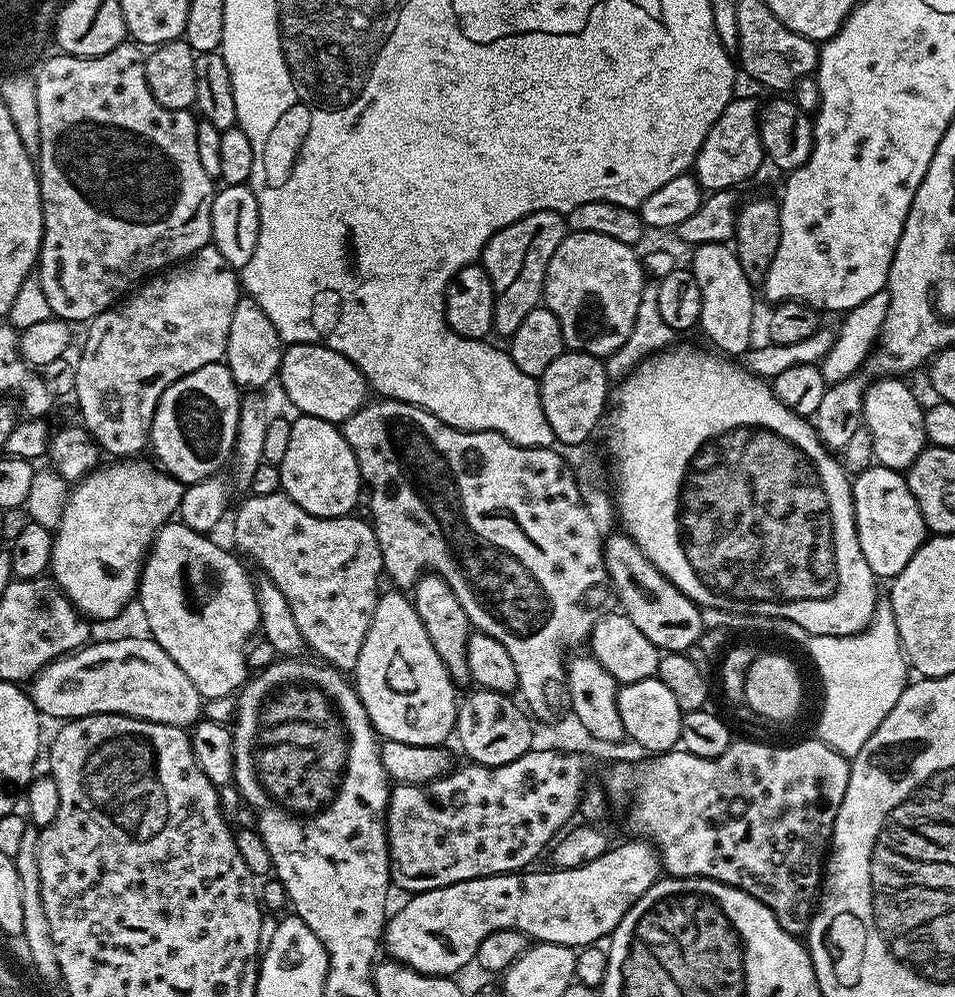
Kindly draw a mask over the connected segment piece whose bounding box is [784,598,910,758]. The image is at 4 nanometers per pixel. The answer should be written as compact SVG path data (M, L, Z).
M881 599L867 628L853 636L839 636L837 640L808 640L808 632L794 622L784 624L784 632L796 632L796 636L800 636L799 647L808 651L824 683L819 739L844 756L856 756L858 750L866 746L866 738L878 730L882 718L894 710L894 702L902 698L902 690L910 683L910 665L904 659L891 599Z

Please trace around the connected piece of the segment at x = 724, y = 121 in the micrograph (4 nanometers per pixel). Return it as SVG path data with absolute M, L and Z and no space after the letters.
M733 98L726 110L710 126L710 134L706 134L706 142L696 155L694 175L701 189L708 192L727 192L735 189L735 184L748 180L765 163L764 147L760 141L760 125L758 123L758 104L752 100Z

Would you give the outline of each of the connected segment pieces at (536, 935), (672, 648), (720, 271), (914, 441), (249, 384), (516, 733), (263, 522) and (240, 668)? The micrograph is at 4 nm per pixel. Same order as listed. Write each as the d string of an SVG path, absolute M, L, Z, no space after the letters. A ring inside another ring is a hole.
M643 838L629 839L629 844L620 844L609 847L608 851L603 852L594 862L586 862L586 866L577 868L557 868L553 867L552 872L532 872L533 870L521 870L518 872L504 872L500 876L483 876L482 878L470 878L466 882L452 883L450 886L438 887L437 890L426 890L409 895L408 900L400 909L391 913L384 929L383 947L388 948L387 955L395 960L398 964L405 964L408 968L413 968L416 972L421 972L424 976L446 976L455 977L462 968L471 964L476 959L476 954L483 939L488 938L490 934L497 933L498 930L514 929L527 936L529 939L539 943L566 945L568 947L583 948L595 945L609 937L617 928L618 922L625 917L626 910L630 908L642 896L650 886L654 886L656 880L661 879L662 865L660 862L660 853L649 841Z
M619 535L604 540L604 565L608 568L614 596L620 599L623 615L628 616L661 653L687 653L706 632L700 605L671 584L652 565L650 558L646 558L644 551L637 548L631 536Z
M697 244L690 261L694 278L698 278L698 286L702 290L702 314L699 331L708 335L711 347L720 354L740 352L744 354L753 347L752 315L756 312L756 304L752 301L754 286L743 273L735 251L728 244Z
M876 378L864 389L863 427L872 439L875 463L882 468L907 470L928 444L924 425L924 408L920 400L900 378Z
M241 295L230 317L230 334L226 338L224 351L224 360L236 387L241 390L264 390L271 380L273 383L277 379L285 347L278 330L274 330L274 322L266 318L266 310L262 310L262 306L258 306L251 296Z
M472 690L465 700L463 697L459 701L454 736L460 739L460 748L469 756L467 759L471 763L487 768L506 766L506 762L514 762L514 758L522 758L522 754L532 751L533 721L529 713L512 699L511 695L503 692Z
M283 491L261 496L249 495L247 499L241 502L236 521L232 524L235 551L245 557L248 555L261 568L259 571L282 590L305 645L311 651L313 648L323 663L345 674L351 673L358 662L358 654L362 654L362 642L366 642L376 603L382 595L380 576L382 580L385 570L376 529L367 519L359 520L356 514L330 518L311 516Z
M179 522L162 525L144 560L138 589L140 612L148 623L147 635L178 662L182 674L198 686L198 694L208 702L231 697L248 683L250 671L244 647L252 635L261 631L253 577L248 577L247 570L240 565L241 557L235 551L227 552L212 539L211 535L190 530L190 526Z

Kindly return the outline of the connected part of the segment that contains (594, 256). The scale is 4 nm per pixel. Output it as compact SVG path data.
M569 232L562 246L554 250L546 270L542 304L558 318L565 349L607 358L630 338L646 283L646 273L636 251L633 245L618 242L618 238L585 232Z

